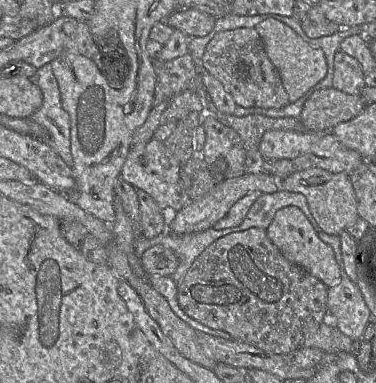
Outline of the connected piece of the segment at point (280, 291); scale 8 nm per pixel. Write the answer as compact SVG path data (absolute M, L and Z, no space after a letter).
M250 228L219 238L203 251L181 282L176 284L178 303L189 317L269 353L286 355L294 352L302 348L304 340L322 323L331 324L327 307L328 287L286 259L264 229Z

